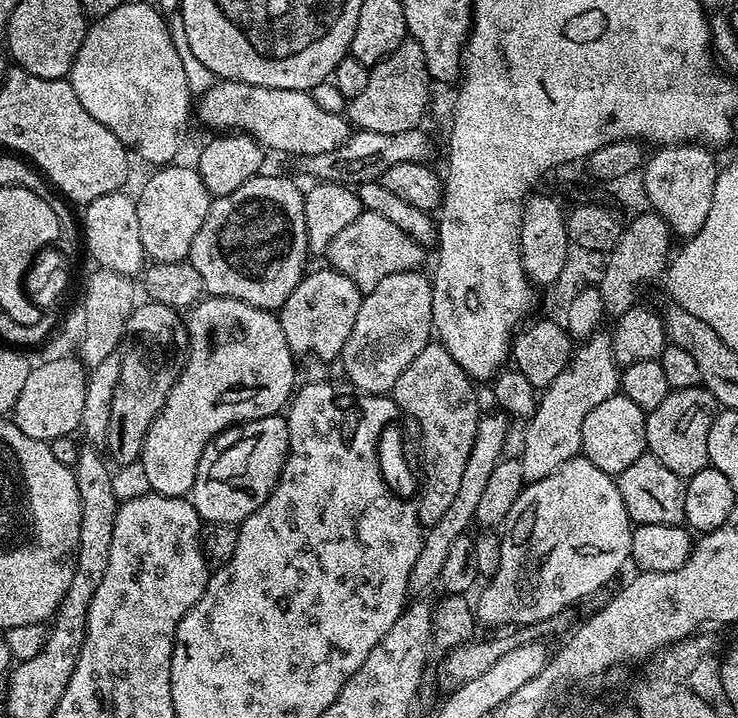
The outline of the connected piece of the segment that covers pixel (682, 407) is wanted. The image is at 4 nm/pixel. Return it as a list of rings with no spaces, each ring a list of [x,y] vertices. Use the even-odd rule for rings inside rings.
[[[703,386],[699,388],[677,388],[668,392],[666,399],[659,406],[654,406],[652,412],[645,415],[647,451],[654,458],[658,458],[658,462],[662,462],[662,466],[666,466],[666,470],[674,470],[674,474],[678,474],[682,478],[698,474],[698,470],[709,467],[710,426],[714,422],[717,411],[718,405],[715,398]]]

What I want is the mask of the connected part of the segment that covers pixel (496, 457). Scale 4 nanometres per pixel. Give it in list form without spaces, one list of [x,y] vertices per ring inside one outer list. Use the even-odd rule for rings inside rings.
[[[481,415],[480,425],[474,438],[474,450],[470,450],[470,459],[466,462],[466,471],[462,474],[462,483],[458,486],[458,494],[454,498],[454,503],[446,510],[446,514],[442,514],[442,518],[438,518],[438,522],[431,525],[424,533],[422,550],[418,554],[418,562],[414,562],[414,570],[410,574],[410,582],[408,583],[408,591],[413,597],[423,597],[425,595],[423,592],[426,591],[431,584],[435,585],[437,581],[439,581],[440,575],[442,574],[442,565],[446,562],[446,553],[449,552],[454,538],[465,535],[465,533],[469,531],[468,527],[473,527],[476,511],[478,510],[478,501],[482,498],[482,493],[484,493],[491,472],[494,471],[494,466],[505,455],[504,443],[508,440],[508,423],[510,423],[510,420],[507,415],[496,415],[500,416]]]

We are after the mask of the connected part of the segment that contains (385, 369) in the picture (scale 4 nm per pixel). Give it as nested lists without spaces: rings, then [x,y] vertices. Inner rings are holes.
[[[413,270],[410,272],[399,272],[398,274],[390,274],[386,278],[382,278],[382,282],[378,282],[378,286],[374,286],[374,290],[363,293],[360,305],[358,306],[358,318],[354,318],[354,330],[350,330],[350,338],[346,338],[346,346],[340,351],[338,357],[339,363],[344,363],[344,372],[347,383],[359,392],[369,392],[375,396],[382,396],[391,393],[394,382],[398,382],[398,378],[402,374],[402,370],[406,370],[406,366],[410,366],[410,362],[414,362],[414,358],[418,358],[420,351],[424,349],[433,339],[434,329],[432,327],[432,281],[427,275],[423,276],[423,271]]]

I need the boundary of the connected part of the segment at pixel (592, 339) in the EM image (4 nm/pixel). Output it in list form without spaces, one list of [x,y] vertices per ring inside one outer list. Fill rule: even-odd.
[[[607,331],[595,332],[573,351],[562,374],[539,393],[536,412],[526,421],[524,453],[518,456],[525,481],[546,478],[546,474],[554,474],[558,466],[581,455],[582,422],[586,422],[586,414],[590,414],[594,406],[620,392],[620,373],[612,353],[612,338]]]

